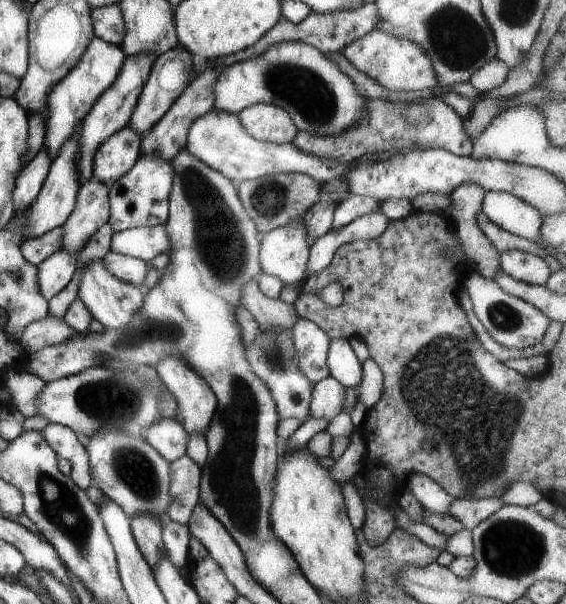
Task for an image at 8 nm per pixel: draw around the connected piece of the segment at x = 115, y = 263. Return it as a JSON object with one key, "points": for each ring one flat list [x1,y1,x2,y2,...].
{"points":[[109,251,102,259,105,268,116,279,139,287,141,287,146,272,149,270,146,268,148,263,136,257,123,256]]}

